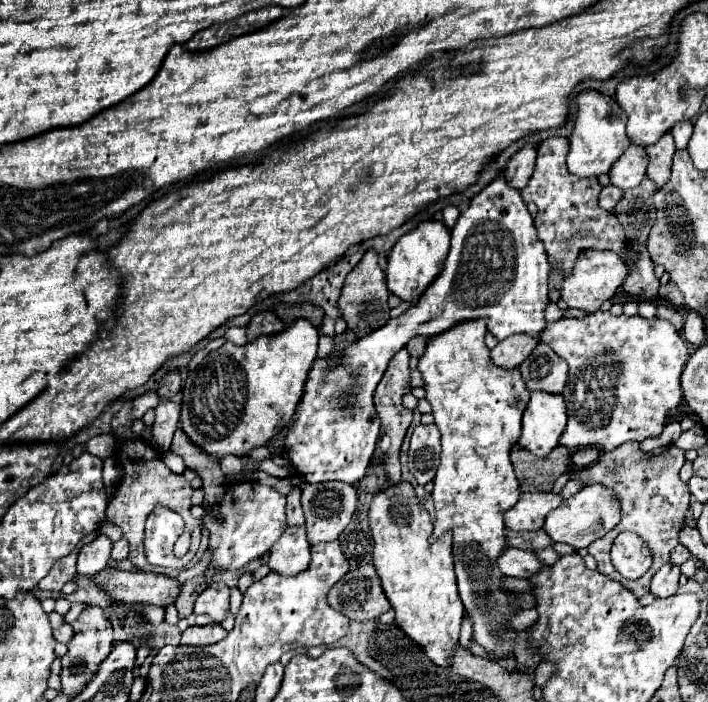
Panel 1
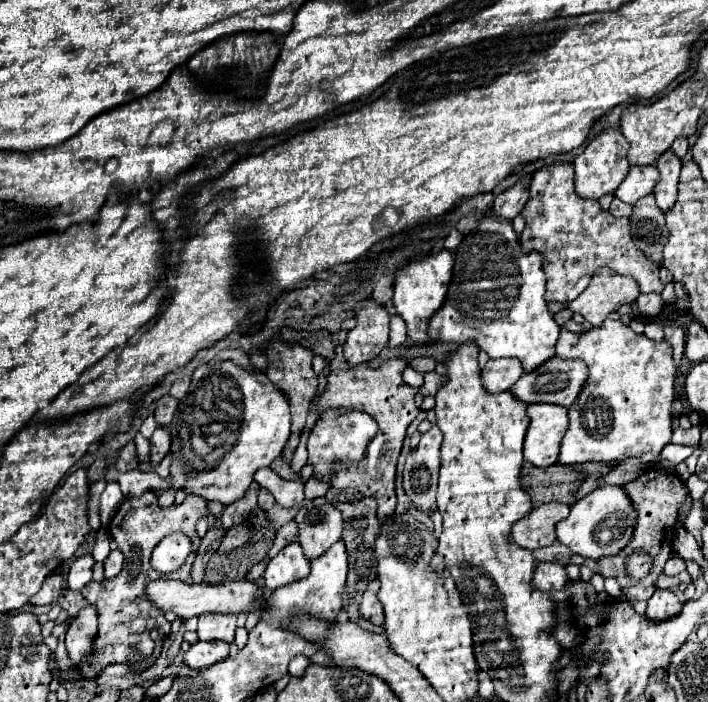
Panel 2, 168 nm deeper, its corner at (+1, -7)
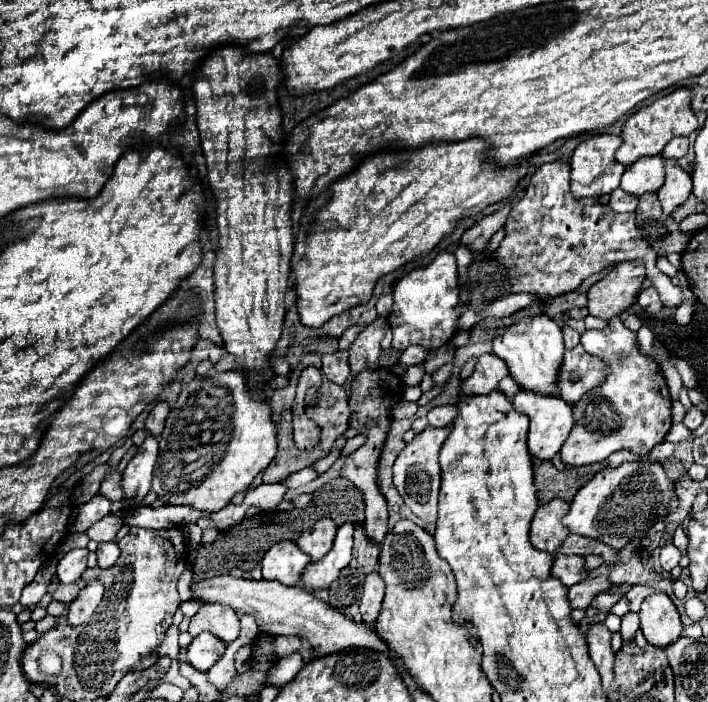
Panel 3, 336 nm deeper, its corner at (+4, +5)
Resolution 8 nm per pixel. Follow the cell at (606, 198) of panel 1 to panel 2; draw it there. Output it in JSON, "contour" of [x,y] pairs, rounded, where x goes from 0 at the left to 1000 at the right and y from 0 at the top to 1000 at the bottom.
{"contour":[[[867,282],[867,285],[864,285],[864,293],[862,293],[862,305],[870,308],[870,311],[890,308],[890,305],[893,305],[893,293],[890,293],[890,291],[881,291],[881,288],[873,285],[873,282]]]}

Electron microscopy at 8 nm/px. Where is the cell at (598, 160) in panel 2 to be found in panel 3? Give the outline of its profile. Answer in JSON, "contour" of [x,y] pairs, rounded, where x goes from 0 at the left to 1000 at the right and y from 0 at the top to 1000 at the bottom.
{"contour":[[[843,191],[835,194],[832,199],[821,202],[809,222],[806,222],[806,276],[812,282],[823,279],[849,279],[860,276],[874,265],[877,248],[883,242],[880,234],[871,234],[869,228],[869,214],[877,208],[877,197],[866,191]]]}

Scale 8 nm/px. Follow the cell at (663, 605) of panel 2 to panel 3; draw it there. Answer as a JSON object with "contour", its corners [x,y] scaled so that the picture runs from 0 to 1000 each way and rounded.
{"contour":[[[925,843],[908,855],[903,880],[911,909],[928,923],[939,923],[953,915],[965,897],[956,863],[939,843]]]}

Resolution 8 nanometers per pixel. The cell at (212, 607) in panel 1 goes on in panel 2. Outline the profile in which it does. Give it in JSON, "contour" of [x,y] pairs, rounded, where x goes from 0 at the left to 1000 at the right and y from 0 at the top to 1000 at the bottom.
{"contour":[[[288,875],[280,880],[280,912],[314,912],[328,917],[333,900],[333,877]]]}

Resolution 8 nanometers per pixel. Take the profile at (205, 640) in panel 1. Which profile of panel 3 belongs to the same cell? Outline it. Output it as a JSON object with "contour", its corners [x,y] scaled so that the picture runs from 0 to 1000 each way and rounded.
{"contour":[[[284,900],[264,923],[264,940],[281,957],[292,957],[318,932],[318,917],[298,900]]]}

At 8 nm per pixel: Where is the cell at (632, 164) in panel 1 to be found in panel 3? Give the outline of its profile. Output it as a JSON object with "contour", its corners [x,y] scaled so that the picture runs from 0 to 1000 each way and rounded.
{"contour":[[[911,222],[883,239],[877,254],[877,271],[905,279],[911,274],[928,274],[939,256],[936,222]]]}

